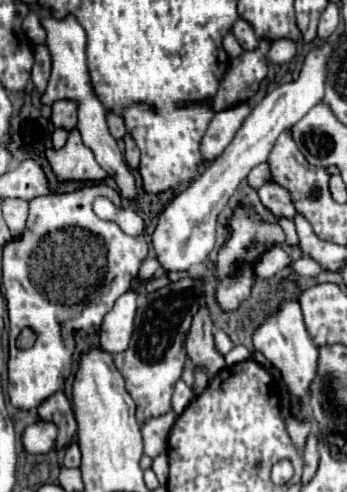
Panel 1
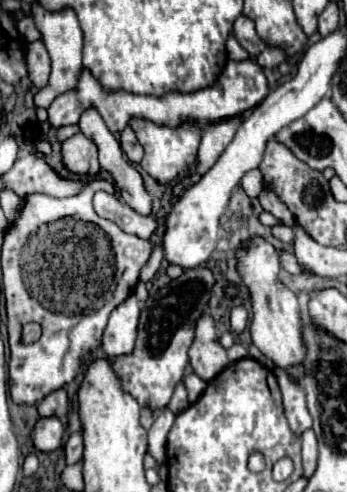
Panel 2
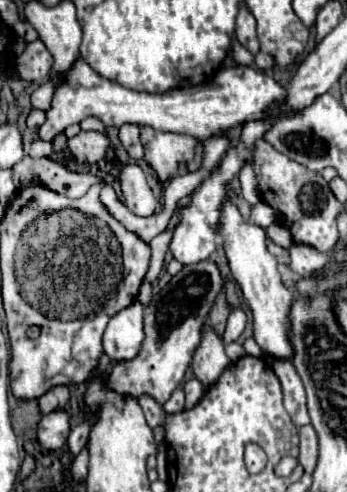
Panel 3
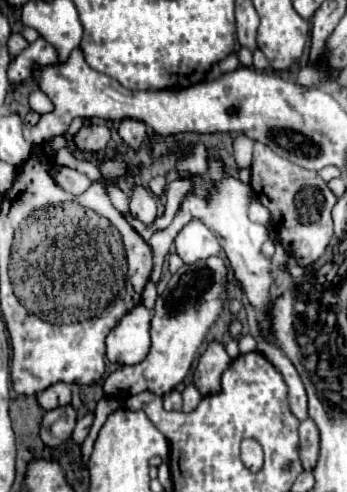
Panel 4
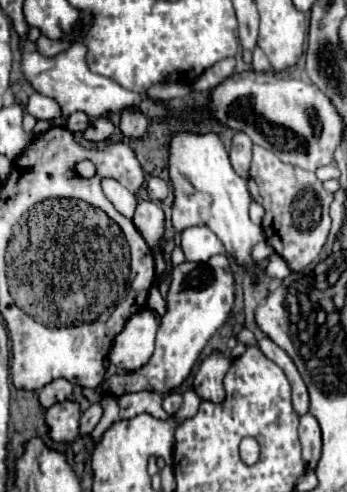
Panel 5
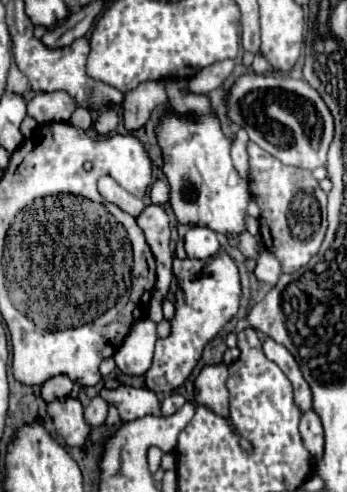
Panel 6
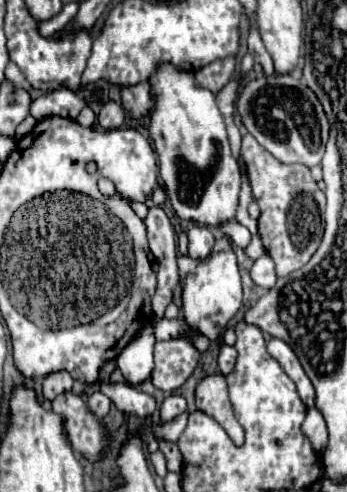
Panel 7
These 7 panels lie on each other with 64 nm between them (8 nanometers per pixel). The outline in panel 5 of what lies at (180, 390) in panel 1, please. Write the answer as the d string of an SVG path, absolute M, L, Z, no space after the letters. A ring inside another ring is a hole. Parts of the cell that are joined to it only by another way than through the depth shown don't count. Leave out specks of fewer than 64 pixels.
M170 392L170 394L164 396L164 410L166 410L168 414L176 414L180 406L182 406L182 394Z

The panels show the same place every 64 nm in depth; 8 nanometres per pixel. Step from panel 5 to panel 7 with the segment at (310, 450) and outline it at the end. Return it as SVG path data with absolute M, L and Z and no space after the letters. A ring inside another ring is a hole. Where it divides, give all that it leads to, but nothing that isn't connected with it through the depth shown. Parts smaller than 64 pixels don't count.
M310 408L306 412L306 418L304 418L304 424L302 424L302 432L306 434L306 438L310 440L314 452L322 454L326 444L328 444L328 430L326 430L326 422L324 418L320 416L320 412L316 408Z

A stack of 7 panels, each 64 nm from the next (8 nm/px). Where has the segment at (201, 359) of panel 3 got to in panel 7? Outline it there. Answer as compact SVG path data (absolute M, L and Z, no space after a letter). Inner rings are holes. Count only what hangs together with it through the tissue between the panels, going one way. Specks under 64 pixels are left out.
M210 374L204 376L196 386L196 408L212 416L220 426L228 432L236 446L244 444L244 430L236 422L232 414L232 404L228 400L226 376L224 374Z

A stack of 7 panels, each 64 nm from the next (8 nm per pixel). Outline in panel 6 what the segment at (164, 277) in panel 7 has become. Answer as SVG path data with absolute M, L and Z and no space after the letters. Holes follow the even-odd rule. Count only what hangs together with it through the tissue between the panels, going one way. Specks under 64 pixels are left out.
M150 204L142 210L142 214L136 218L138 226L142 228L146 242L156 258L156 288L150 302L150 318L154 322L162 322L162 298L168 292L170 280L172 280L172 250L170 250L170 222L162 206Z

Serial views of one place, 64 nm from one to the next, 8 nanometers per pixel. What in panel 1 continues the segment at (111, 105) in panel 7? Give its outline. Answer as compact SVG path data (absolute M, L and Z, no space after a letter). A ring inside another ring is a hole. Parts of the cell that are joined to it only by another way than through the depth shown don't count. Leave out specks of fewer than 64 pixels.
M76 128L70 132L64 148L46 148L45 156L58 182L104 182L108 178L108 172L98 166Z

